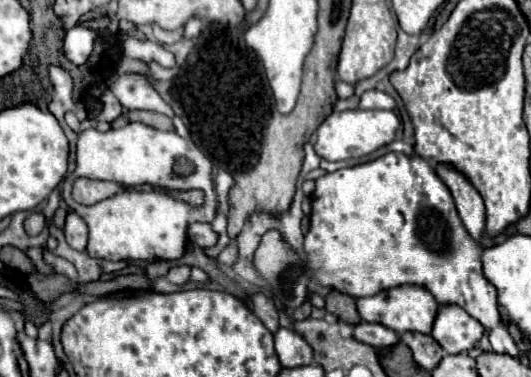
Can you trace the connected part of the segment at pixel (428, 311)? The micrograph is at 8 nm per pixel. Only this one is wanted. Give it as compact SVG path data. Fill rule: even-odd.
M399 286L399 288L391 288L385 292L379 292L375 296L367 296L367 298L357 298L357 310L359 316L365 322L375 322L375 324L383 324L395 332L421 332L421 334L431 334L439 304L437 300L431 296L431 292L427 292L421 286Z

